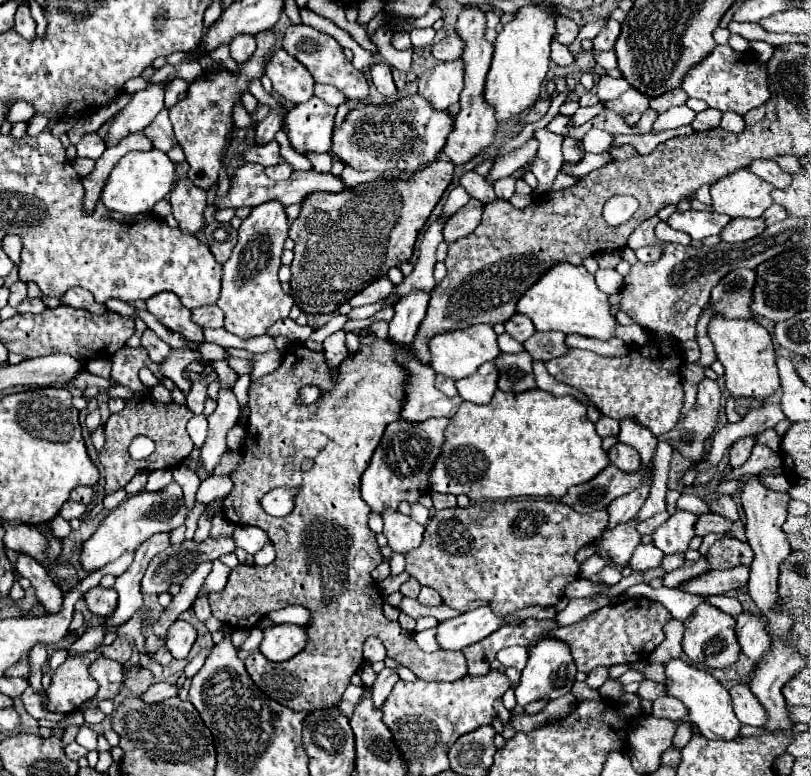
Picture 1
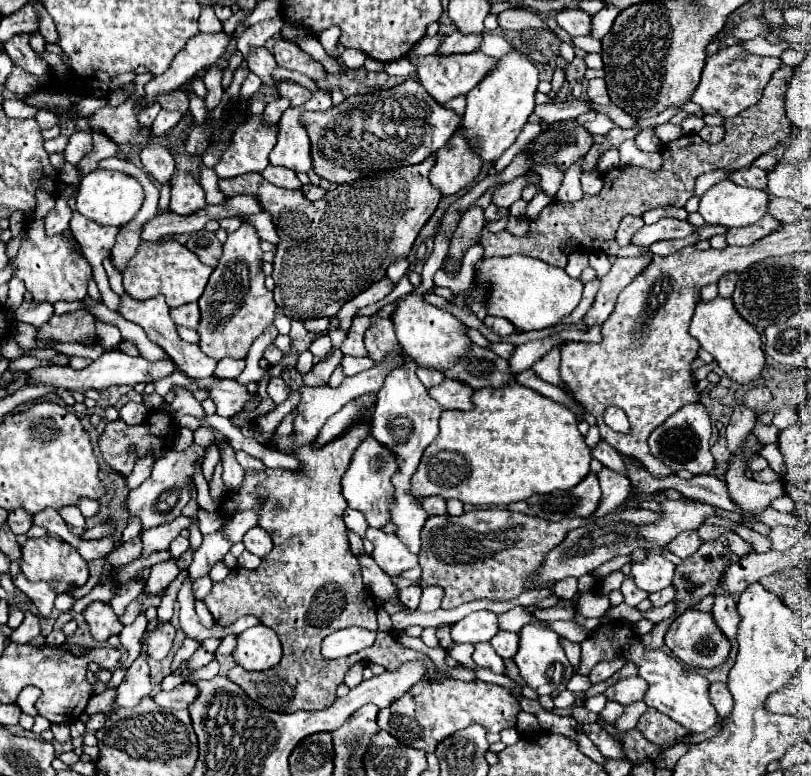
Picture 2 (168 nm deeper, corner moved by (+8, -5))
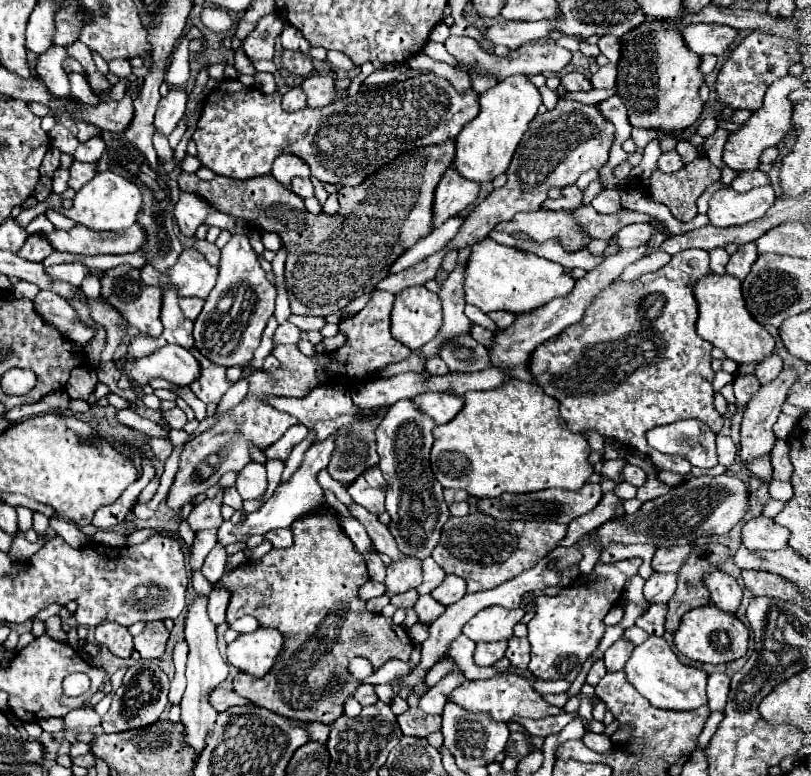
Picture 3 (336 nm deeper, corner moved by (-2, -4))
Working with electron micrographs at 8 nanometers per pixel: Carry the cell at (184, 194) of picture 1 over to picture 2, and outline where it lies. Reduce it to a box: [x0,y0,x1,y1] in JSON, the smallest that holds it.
[140,144,176,186]

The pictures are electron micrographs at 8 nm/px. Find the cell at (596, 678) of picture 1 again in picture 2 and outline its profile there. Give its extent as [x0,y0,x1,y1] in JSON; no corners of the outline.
[588,658,624,684]

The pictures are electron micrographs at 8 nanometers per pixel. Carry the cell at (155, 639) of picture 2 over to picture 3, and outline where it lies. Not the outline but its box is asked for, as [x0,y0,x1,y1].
[134,621,170,659]

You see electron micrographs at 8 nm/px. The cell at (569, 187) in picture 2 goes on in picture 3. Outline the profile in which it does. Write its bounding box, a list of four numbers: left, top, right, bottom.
[591,189,621,213]

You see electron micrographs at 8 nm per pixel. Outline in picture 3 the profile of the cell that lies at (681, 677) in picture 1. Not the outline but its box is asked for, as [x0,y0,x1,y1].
[626,637,706,711]

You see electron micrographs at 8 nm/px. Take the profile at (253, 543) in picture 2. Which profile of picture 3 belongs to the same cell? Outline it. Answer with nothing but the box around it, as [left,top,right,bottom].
[264,529,294,549]

